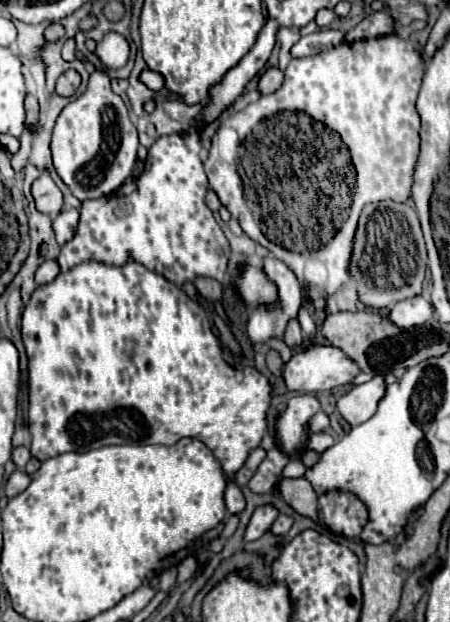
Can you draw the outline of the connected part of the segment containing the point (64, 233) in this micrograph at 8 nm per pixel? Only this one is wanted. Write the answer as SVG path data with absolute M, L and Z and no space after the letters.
M68 208L68 210L62 210L56 220L52 222L52 228L54 228L54 238L56 242L62 246L66 244L74 232L76 232L76 224L78 224L78 210L76 208Z

